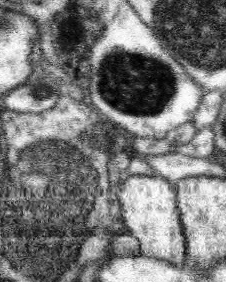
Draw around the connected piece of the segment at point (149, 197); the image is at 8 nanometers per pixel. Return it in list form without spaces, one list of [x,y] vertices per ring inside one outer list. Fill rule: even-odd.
[[[126,175],[113,196],[120,203],[125,231],[140,242],[141,255],[182,265],[188,247],[179,214],[175,184],[162,176]]]

